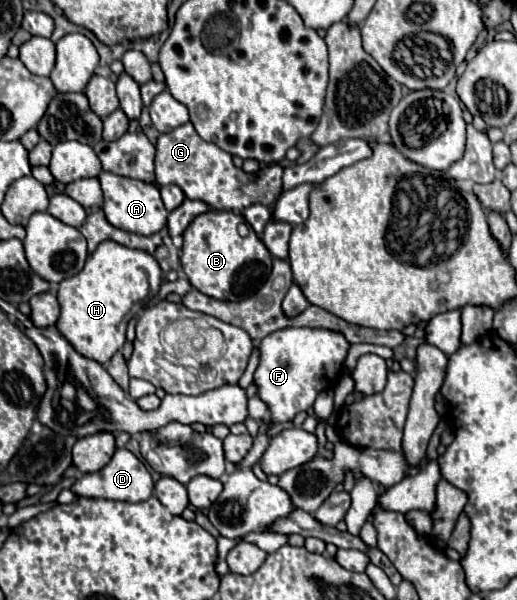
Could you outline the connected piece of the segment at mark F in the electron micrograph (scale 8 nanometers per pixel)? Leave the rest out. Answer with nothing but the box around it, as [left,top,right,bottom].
[238,328,350,468]

